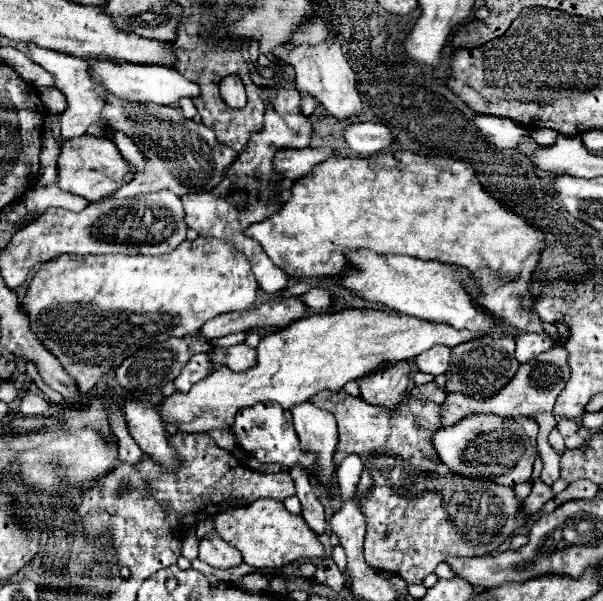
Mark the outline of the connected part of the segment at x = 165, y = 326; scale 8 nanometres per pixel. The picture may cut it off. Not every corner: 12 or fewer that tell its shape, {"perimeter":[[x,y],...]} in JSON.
{"perimeter":[[233,242],[59,256],[23,310],[79,390],[255,304]]}

